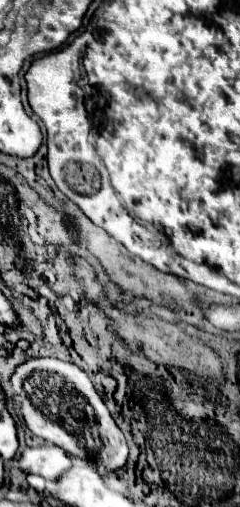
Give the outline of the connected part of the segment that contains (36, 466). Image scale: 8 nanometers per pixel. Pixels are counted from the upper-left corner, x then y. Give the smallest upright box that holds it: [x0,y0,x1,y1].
[18,447,72,483]

